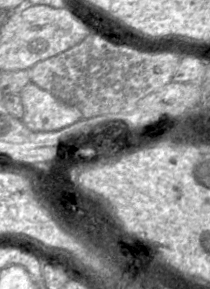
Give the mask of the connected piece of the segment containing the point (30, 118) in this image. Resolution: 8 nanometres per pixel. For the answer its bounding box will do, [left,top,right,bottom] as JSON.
[19,82,81,132]

